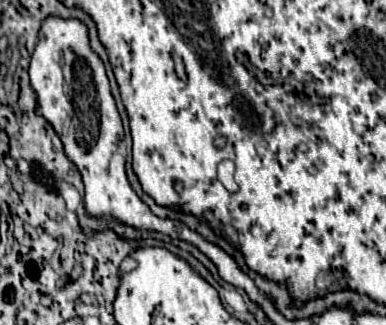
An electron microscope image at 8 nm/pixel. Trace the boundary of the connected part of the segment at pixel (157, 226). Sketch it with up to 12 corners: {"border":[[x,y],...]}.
{"border":[[44,20],[38,116],[82,176],[86,212],[172,234],[128,184],[122,120],[80,20]]}

